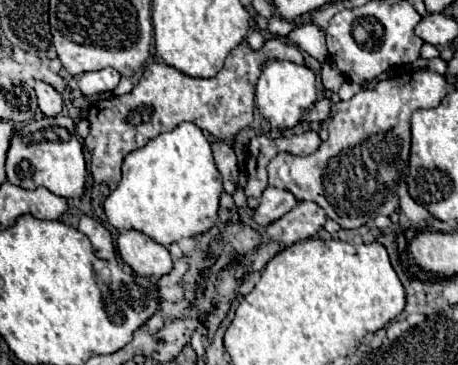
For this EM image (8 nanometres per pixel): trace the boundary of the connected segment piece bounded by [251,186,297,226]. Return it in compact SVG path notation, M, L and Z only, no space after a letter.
M269 186L261 200L259 200L259 206L253 210L253 220L261 226L269 226L271 222L279 220L283 214L287 214L293 206L297 204L297 200L289 194L289 192L283 192L283 190L277 190L273 186Z

